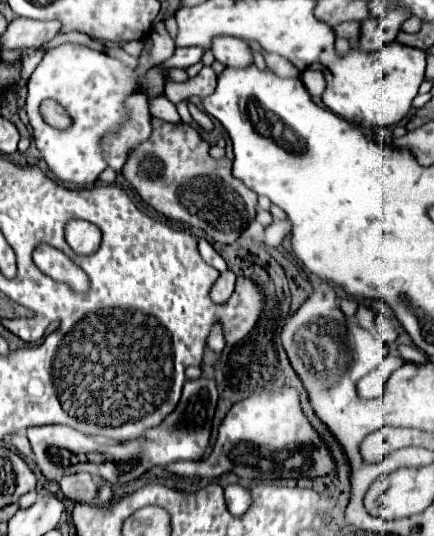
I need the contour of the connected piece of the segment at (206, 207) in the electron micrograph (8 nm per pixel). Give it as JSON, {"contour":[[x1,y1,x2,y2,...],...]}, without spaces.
{"contour":[[154,119,154,135,150,137,150,143,138,147,122,173,138,195,158,213,204,229,212,241,234,243,242,229,246,229,256,217,256,193,232,175,230,159,212,159,208,149,210,143,190,125,172,125]]}

